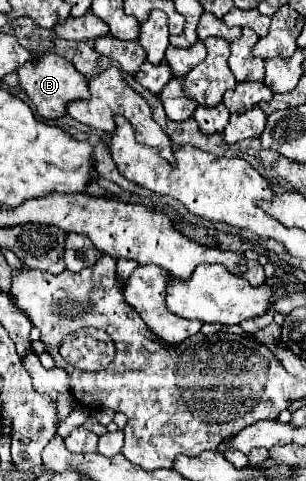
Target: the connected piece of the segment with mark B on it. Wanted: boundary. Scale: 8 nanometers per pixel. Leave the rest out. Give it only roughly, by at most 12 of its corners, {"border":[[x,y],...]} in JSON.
{"border":[[56,53],[18,69],[44,119],[90,99],[88,79]]}

